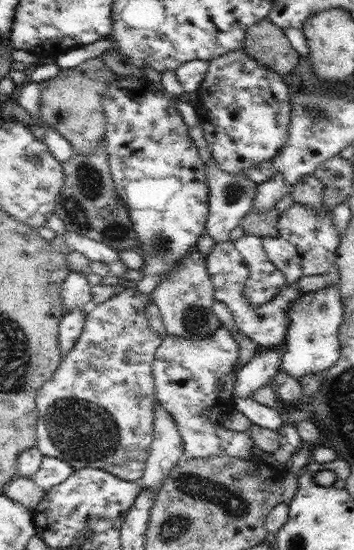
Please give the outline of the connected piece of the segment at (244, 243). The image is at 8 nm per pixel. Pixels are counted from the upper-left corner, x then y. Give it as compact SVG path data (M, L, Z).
M241 236L234 241L234 245L249 269L244 291L246 302L252 306L262 306L274 298L282 286L286 286L286 277L268 259L262 238Z

